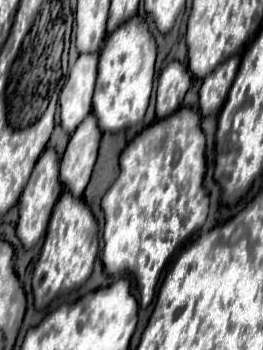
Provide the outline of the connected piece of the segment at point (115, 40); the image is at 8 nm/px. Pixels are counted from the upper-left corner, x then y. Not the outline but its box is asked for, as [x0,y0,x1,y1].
[92,17,156,133]

